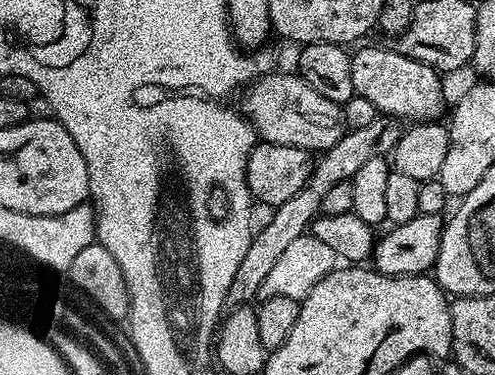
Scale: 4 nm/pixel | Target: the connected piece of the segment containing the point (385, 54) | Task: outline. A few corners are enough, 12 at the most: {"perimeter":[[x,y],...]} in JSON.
{"perimeter":[[397,49],[350,56],[354,94],[383,116],[428,123],[443,76]]}

